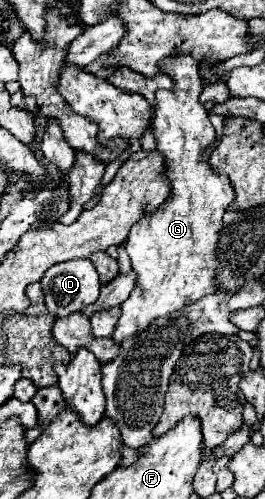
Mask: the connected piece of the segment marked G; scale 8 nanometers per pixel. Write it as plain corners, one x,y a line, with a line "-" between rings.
176,52
174,56
162,58
158,68
164,74
170,74
170,78
174,80
172,90
156,92
156,106
154,106
154,120
152,120
154,138
158,144
156,148
164,156
164,176
170,182
170,198
156,210
144,212
142,220
138,220
132,226
130,236
126,240
126,252
130,254
132,268
138,274
138,284
132,290
130,298
126,302
122,302
122,316
120,316
116,330
112,334
112,338
116,342
122,342
124,338
146,330
156,318
168,316
170,312
180,310
186,304
194,304
194,300
216,292
216,278
214,278
216,268
218,268
216,242
218,242
218,234
222,230
222,214
236,198
228,176
216,174
208,164
206,150
216,140
216,130
210,124
204,104
200,102
202,80
198,74
198,60
194,60
186,52

